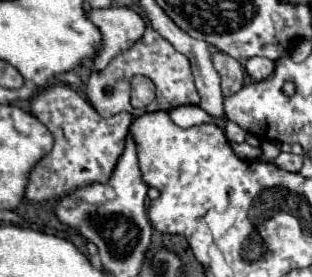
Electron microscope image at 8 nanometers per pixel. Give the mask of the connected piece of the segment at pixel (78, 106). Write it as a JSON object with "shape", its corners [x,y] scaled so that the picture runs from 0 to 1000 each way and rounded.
{"shape":[[[163,307],[106,343],[99,415],[163,473],[176,516],[163,552],[138,560],[93,625],[93,661],[80,682],[80,711],[93,726],[176,718],[298,653],[343,661],[375,596],[375,574],[394,552],[401,495],[426,444],[426,422],[407,408],[330,430],[292,386],[292,372],[279,372],[247,329],[215,307]]]}

